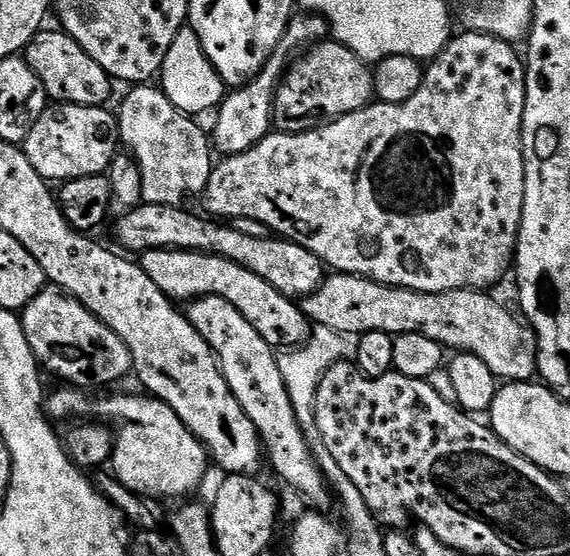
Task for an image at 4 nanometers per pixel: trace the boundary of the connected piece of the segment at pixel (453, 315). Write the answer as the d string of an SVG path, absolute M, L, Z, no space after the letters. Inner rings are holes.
M331 273L323 277L320 288L301 299L300 305L314 326L332 328L343 336L361 336L368 332L388 332L394 337L402 334L416 334L436 340L447 349L476 355L484 361L490 374L504 382L531 381L537 375L538 338L527 323L520 321L487 291L456 289L444 293L418 293L415 290L385 286L354 274Z

